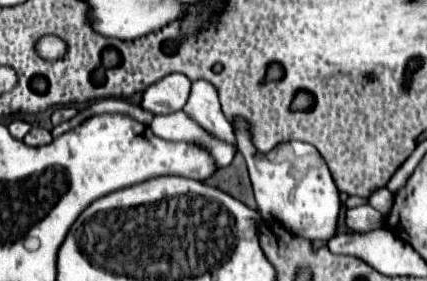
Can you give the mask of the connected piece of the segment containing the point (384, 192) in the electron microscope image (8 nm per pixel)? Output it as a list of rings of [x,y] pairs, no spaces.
[[[381,188],[377,190],[371,198],[369,198],[369,204],[379,210],[383,216],[387,216],[387,212],[391,212],[391,204],[393,204],[393,194],[387,190],[387,188]]]

